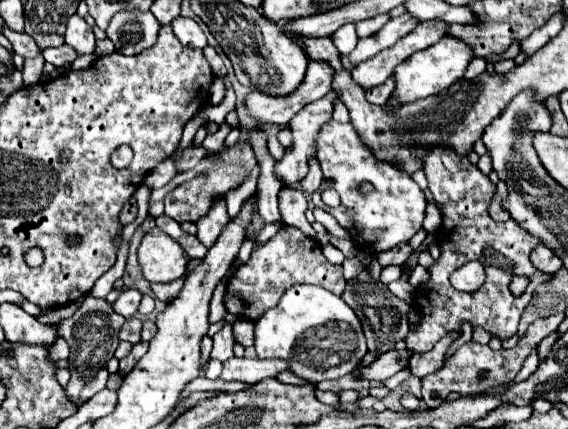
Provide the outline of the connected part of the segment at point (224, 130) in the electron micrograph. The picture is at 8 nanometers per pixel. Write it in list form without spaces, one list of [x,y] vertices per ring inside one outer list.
[[[221,123],[219,125],[219,129],[215,131],[215,133],[211,133],[211,135],[207,135],[205,137],[205,141],[203,141],[203,147],[209,151],[209,155],[219,155],[219,151],[223,149],[223,143],[225,143],[225,137],[231,133],[231,125],[229,123]]]

